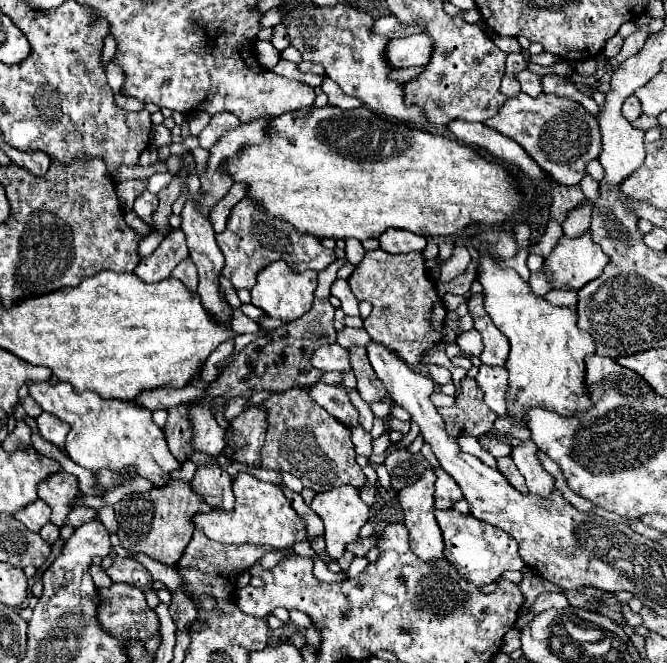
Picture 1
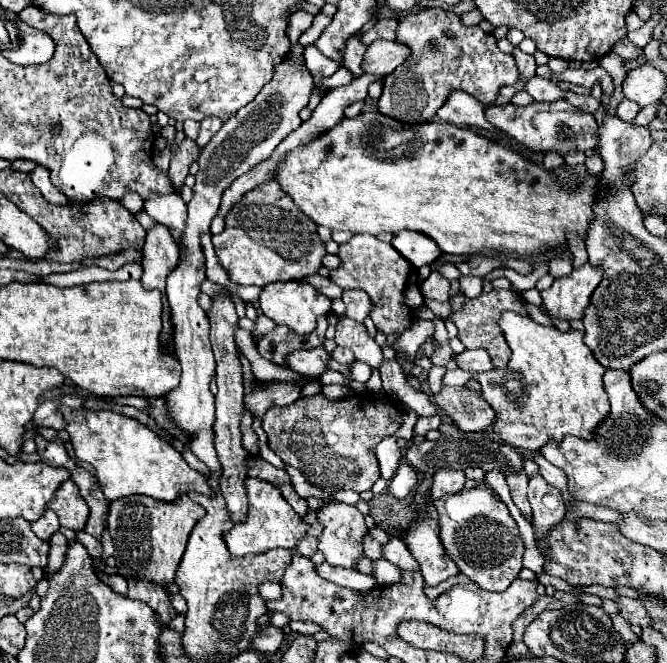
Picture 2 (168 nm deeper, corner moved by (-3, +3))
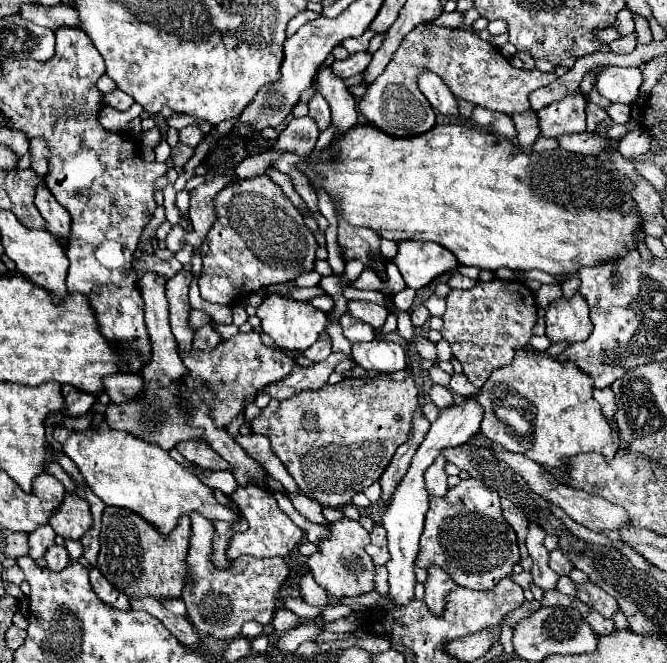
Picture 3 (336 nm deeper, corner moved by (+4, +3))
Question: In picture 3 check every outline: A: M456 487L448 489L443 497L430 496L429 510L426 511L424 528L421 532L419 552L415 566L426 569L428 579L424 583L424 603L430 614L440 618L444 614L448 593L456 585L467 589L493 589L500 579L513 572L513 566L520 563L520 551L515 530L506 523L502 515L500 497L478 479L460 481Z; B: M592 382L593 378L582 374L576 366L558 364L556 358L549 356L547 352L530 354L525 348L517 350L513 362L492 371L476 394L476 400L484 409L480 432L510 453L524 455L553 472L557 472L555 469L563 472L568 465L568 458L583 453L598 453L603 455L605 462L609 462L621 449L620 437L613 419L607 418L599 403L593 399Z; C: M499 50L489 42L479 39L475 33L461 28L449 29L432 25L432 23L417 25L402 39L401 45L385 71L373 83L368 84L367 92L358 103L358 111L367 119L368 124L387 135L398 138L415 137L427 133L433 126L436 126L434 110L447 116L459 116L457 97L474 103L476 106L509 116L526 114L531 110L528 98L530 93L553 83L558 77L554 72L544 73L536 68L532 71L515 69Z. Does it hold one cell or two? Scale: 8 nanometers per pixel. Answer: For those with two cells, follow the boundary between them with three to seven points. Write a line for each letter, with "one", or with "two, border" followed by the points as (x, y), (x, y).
A: two, border (426, 569), (430, 565), (439, 566), (456, 584)
B: one
C: two, border (455, 98), (444, 82), (433, 71), (424, 68), (417, 75), (416, 84), (434, 109)

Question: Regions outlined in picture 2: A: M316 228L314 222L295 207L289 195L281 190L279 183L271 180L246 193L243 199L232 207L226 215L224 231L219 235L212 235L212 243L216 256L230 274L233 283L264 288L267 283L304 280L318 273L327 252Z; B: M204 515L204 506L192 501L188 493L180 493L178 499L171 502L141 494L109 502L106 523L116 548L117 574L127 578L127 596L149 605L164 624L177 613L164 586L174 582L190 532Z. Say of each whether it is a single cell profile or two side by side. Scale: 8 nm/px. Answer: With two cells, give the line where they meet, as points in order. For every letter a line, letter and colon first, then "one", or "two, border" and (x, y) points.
A: one
B: two, border (127, 578), (134, 576), (159, 582), (163, 586)

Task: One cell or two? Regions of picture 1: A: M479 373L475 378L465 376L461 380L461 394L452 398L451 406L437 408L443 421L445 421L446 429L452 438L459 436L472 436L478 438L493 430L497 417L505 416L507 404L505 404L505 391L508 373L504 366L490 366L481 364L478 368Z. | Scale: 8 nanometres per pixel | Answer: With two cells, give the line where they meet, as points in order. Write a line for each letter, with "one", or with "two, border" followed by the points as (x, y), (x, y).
A: two, border (474, 378), (483, 392), (484, 401), (497, 416)

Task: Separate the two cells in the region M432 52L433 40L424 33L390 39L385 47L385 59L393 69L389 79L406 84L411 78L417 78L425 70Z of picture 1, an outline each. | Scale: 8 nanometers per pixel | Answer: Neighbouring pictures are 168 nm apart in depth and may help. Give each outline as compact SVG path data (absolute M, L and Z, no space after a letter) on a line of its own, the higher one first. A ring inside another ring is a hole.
M424 33L390 39L385 47L385 59L392 69L425 66L431 59L433 40Z
M410 66L409 68L393 69L389 79L401 84L406 84L411 78L417 78L423 70L425 70L425 66Z

